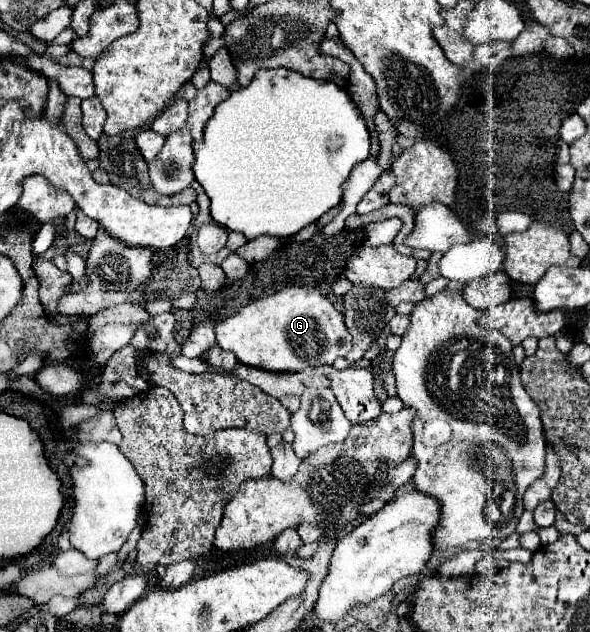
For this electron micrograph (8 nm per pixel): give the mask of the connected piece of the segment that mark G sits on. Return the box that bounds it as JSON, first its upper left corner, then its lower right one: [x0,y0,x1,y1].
[215,285,351,373]

